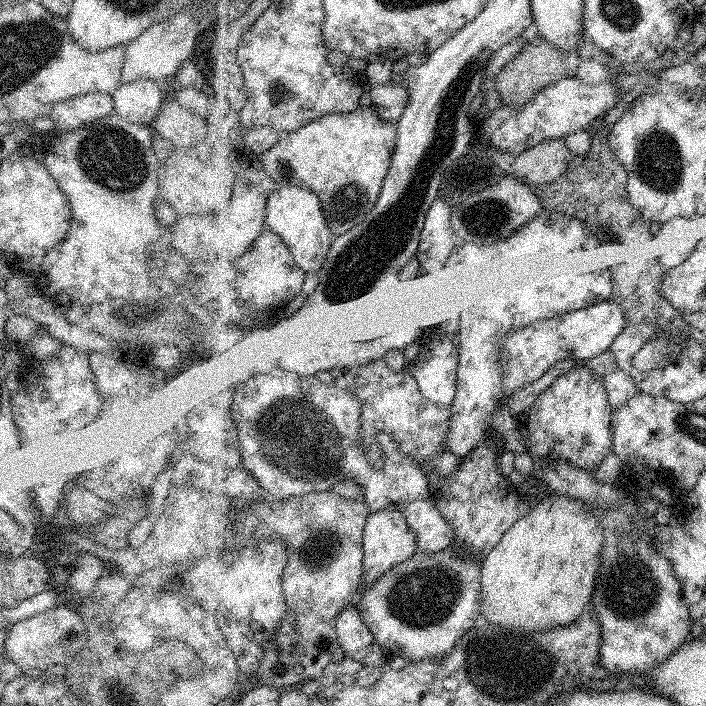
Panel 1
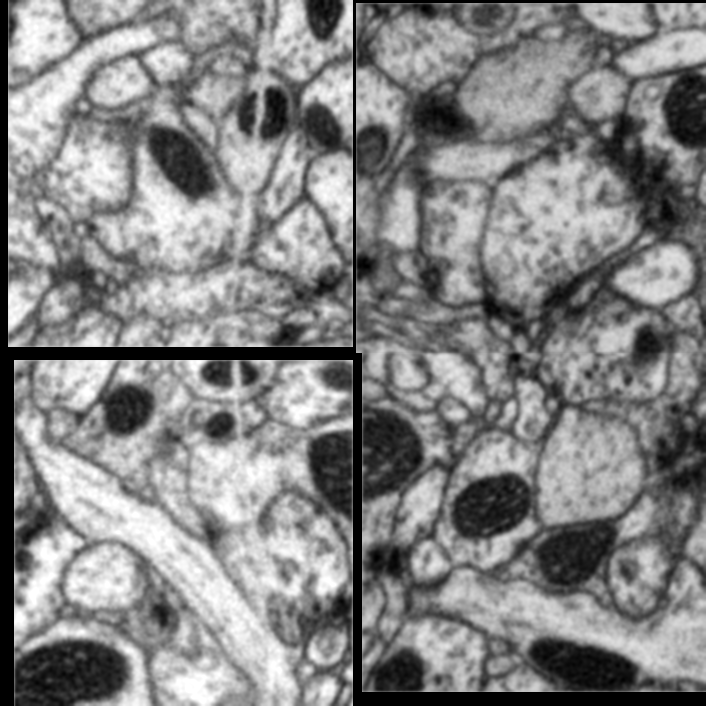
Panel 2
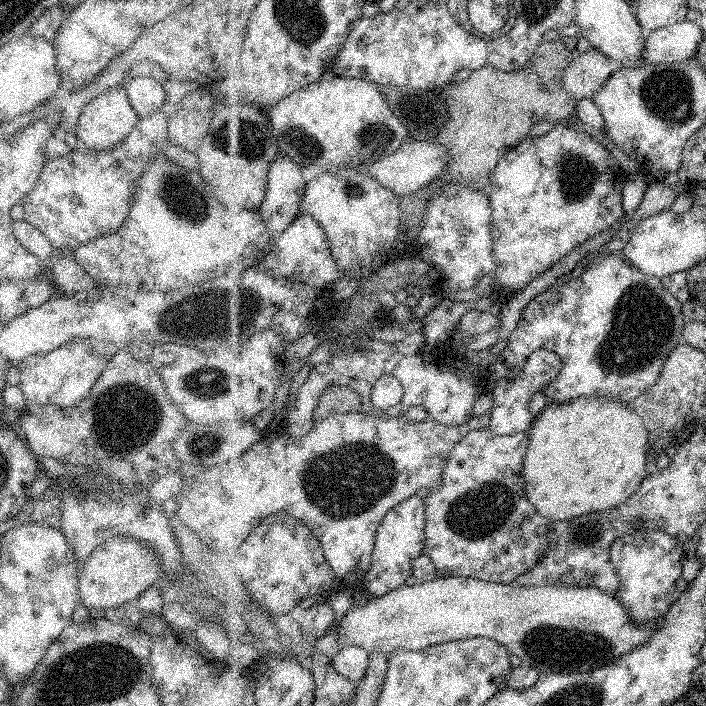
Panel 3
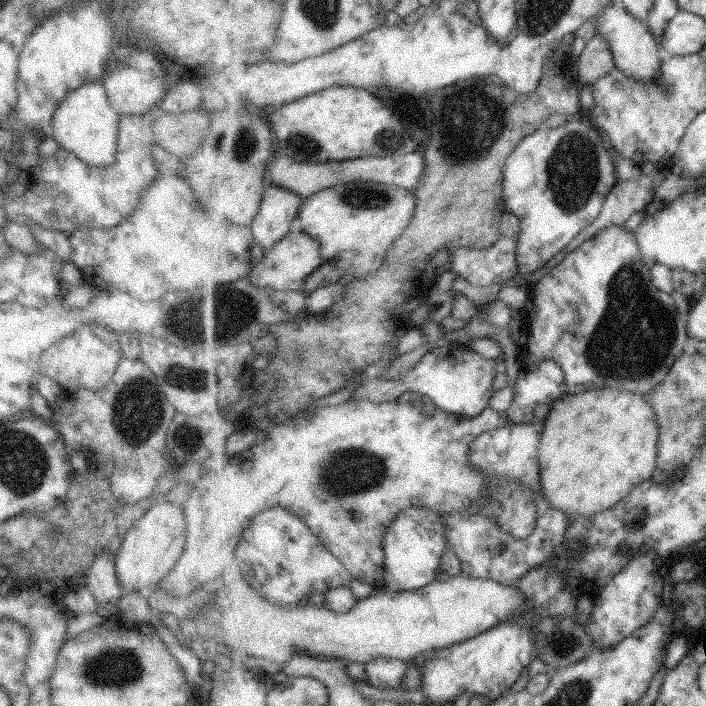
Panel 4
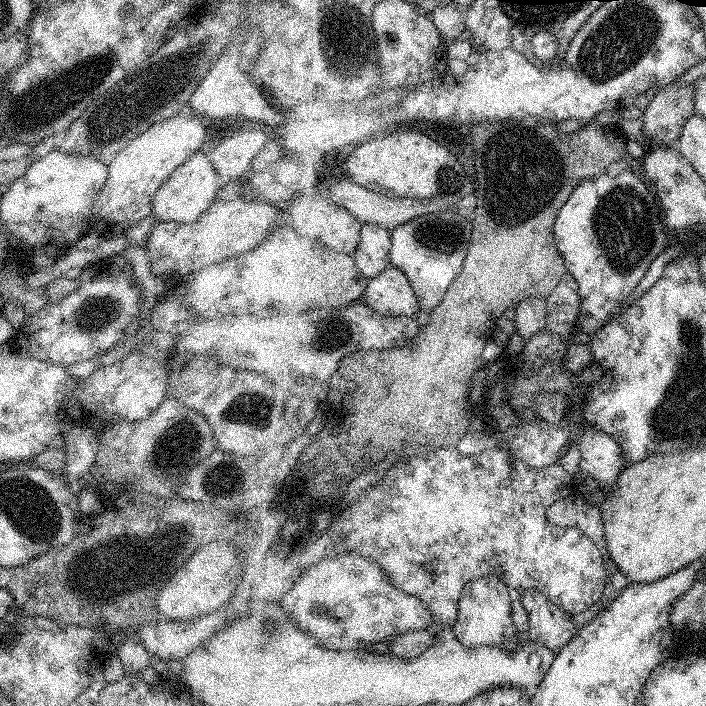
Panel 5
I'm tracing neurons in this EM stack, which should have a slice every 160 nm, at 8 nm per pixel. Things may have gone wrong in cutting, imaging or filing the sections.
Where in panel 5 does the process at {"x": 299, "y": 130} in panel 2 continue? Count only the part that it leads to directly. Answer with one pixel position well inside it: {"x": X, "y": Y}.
{"x": 374, "y": 256}

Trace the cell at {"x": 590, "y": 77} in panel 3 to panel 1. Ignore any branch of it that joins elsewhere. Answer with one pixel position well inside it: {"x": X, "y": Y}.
{"x": 544, "y": 164}

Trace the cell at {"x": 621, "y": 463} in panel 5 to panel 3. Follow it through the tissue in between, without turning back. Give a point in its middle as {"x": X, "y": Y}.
{"x": 511, "y": 415}

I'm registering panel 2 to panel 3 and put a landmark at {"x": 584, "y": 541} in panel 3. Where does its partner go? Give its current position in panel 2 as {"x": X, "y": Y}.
{"x": 586, "y": 552}

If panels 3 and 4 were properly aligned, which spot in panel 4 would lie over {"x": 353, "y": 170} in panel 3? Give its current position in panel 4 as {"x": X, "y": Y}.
{"x": 360, "y": 178}

